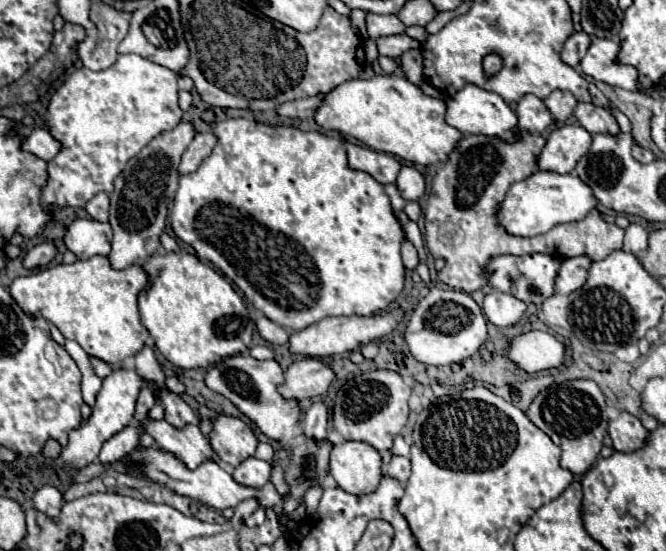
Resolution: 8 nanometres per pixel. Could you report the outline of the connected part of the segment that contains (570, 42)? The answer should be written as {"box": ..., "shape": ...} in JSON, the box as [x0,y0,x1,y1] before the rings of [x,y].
{"box":[561,31,591,67],"shape":[[[583,31],[581,33],[573,33],[563,45],[563,51],[561,51],[563,63],[567,63],[571,67],[577,67],[581,57],[585,55],[589,43],[591,43],[591,37],[587,33],[583,33]]]}

